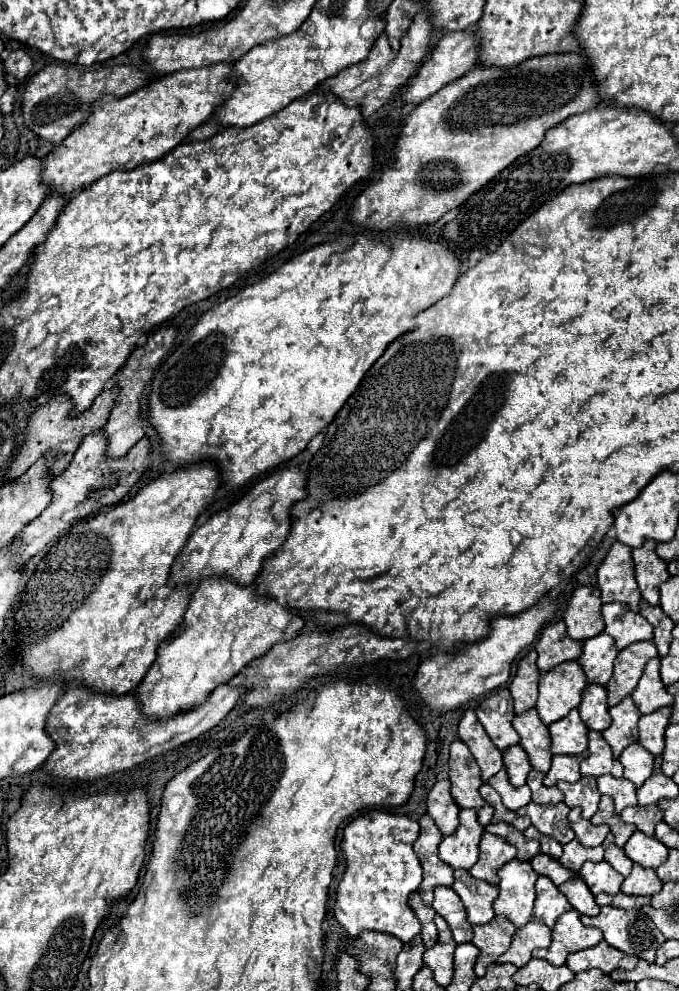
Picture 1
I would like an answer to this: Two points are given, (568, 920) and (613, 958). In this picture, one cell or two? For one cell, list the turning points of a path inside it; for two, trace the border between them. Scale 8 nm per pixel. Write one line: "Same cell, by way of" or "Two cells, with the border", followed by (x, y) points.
Two cells, with the border (566, 964), (567, 957), (571, 953), (594, 947), (603, 940)

